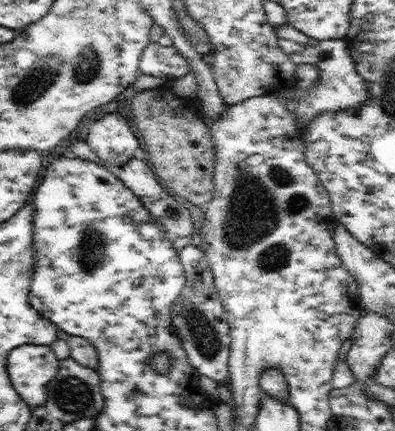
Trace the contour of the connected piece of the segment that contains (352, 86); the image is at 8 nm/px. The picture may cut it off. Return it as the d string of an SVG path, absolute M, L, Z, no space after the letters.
M280 38L279 46L296 65L314 64L314 67L319 69L319 78L316 81L317 84L315 83L315 88L311 89L310 95L303 99L293 112L302 127L307 129L313 117L323 111L344 110L357 113L360 106L366 105L370 101L367 85L357 72L345 38L325 39L317 42L316 45L303 45L290 39Z

